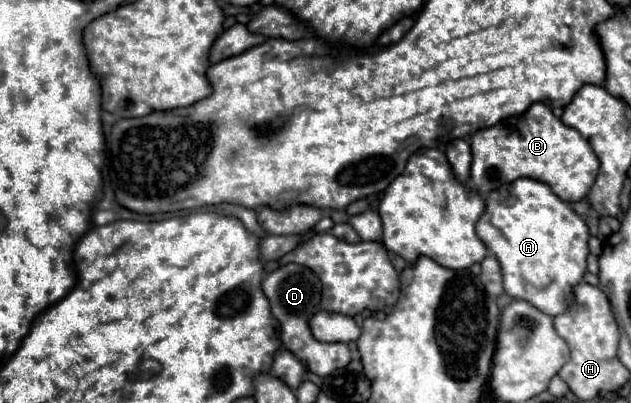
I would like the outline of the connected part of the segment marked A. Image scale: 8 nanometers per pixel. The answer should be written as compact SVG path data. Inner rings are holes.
M518 178L492 190L486 198L486 210L476 224L476 234L498 258L504 292L510 298L526 300L548 316L558 316L566 310L566 292L586 272L590 234L584 220L548 184Z

